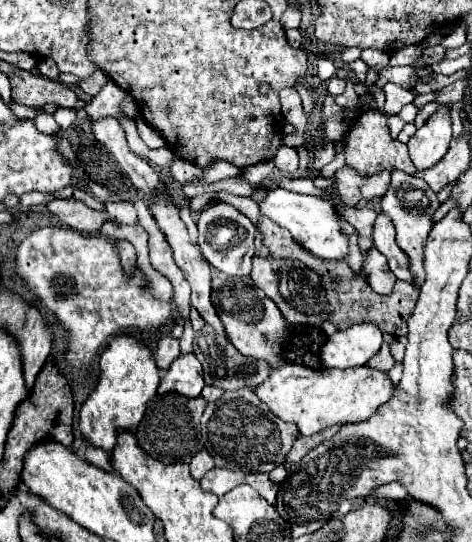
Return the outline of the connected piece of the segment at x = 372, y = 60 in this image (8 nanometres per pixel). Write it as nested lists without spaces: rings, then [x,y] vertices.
[[[364,49],[364,51],[362,51],[362,59],[366,61],[368,67],[374,67],[374,69],[380,73],[380,69],[388,65],[390,55],[384,53],[384,51],[378,51],[378,49]]]

